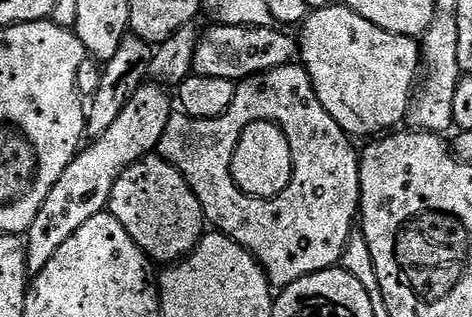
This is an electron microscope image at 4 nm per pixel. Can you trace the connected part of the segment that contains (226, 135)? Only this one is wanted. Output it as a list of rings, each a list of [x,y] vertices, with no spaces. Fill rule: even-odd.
[[[293,63],[274,67],[239,82],[234,103],[230,103],[228,110],[214,119],[198,119],[188,117],[182,111],[173,112],[170,123],[166,123],[166,131],[162,131],[158,155],[184,176],[202,207],[205,222],[215,232],[234,239],[234,243],[243,247],[264,269],[273,290],[279,291],[298,283],[298,279],[306,275],[334,269],[341,264],[340,256],[352,237],[352,228],[357,228],[360,212],[360,159],[358,149],[352,145],[355,145],[353,138],[338,127],[326,107],[318,103],[318,95],[303,65]],[[259,121],[272,121],[280,125],[288,136],[293,153],[293,177],[289,186],[270,199],[248,197],[231,177],[231,159],[234,158],[240,136],[250,123]]]

